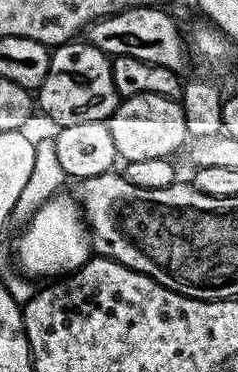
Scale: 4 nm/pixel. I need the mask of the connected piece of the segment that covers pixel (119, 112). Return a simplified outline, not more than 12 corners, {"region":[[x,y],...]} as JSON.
{"region":[[127,95],[108,124],[117,158],[170,159],[188,143],[182,104]]}

